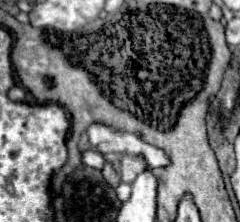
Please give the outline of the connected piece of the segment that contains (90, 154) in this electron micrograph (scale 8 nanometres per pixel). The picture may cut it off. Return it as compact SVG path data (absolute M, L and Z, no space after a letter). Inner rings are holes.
M86 149L86 151L82 153L82 161L84 161L86 165L94 167L94 169L102 169L102 165L104 165L104 155L102 155L100 151L96 151L96 149Z

